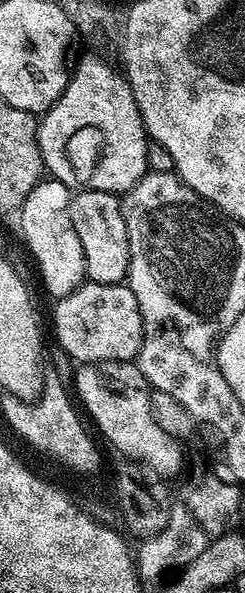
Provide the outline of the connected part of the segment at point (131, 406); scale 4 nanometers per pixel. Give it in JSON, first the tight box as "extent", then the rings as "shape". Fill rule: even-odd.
{"extent":[75,360,180,478],"shape":[[[110,360],[84,364],[78,370],[80,372],[75,376],[75,388],[79,391],[92,422],[99,427],[100,434],[123,458],[147,465],[158,476],[173,478],[180,441],[171,437],[159,425],[159,420],[151,409],[152,389],[141,374],[138,363],[130,360]]]}

